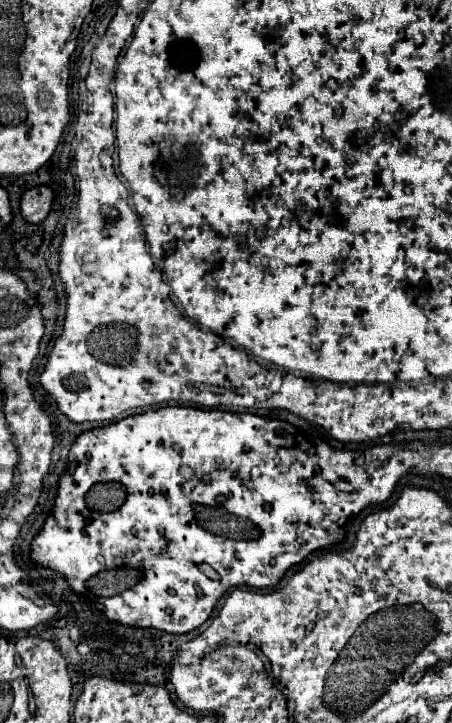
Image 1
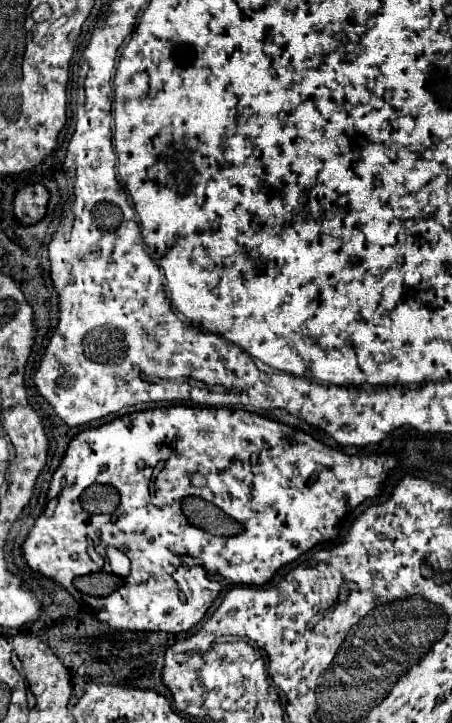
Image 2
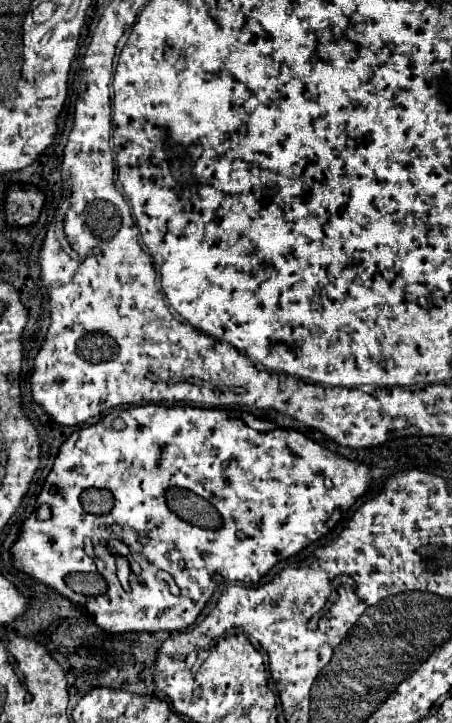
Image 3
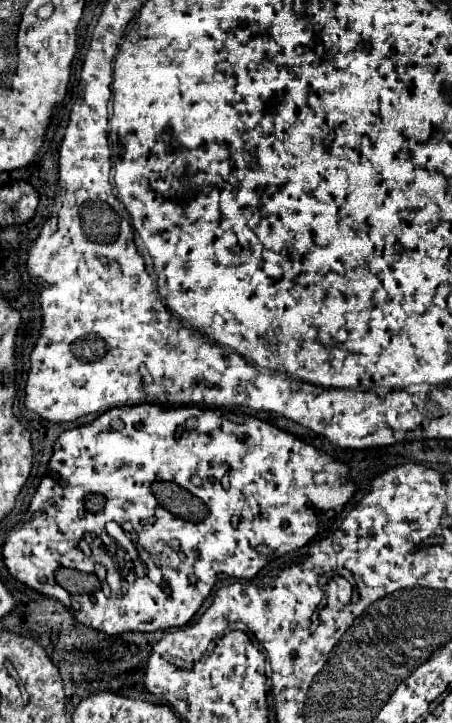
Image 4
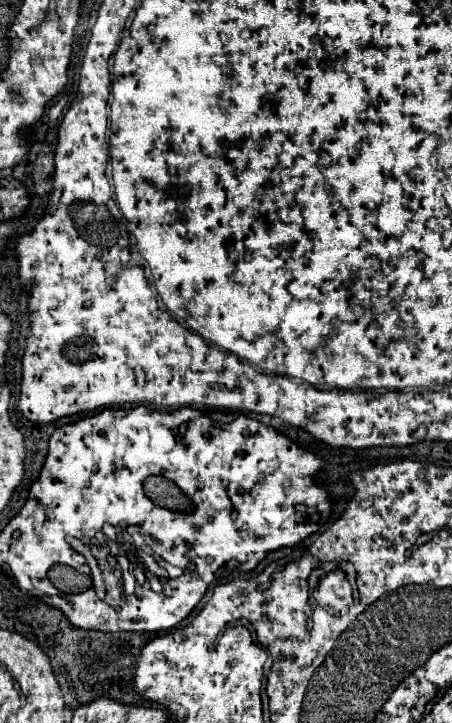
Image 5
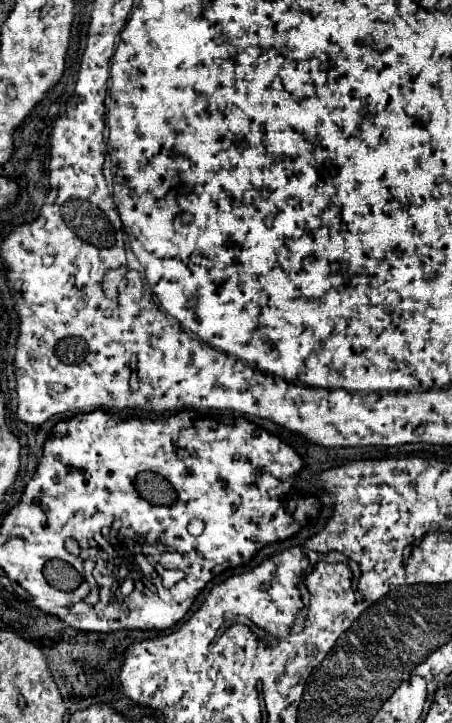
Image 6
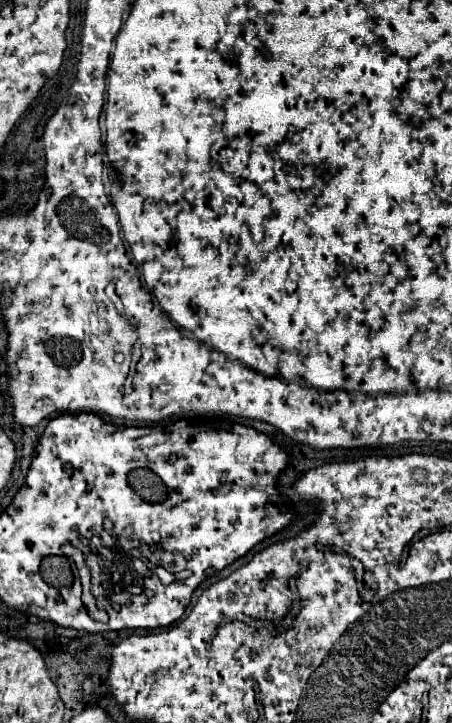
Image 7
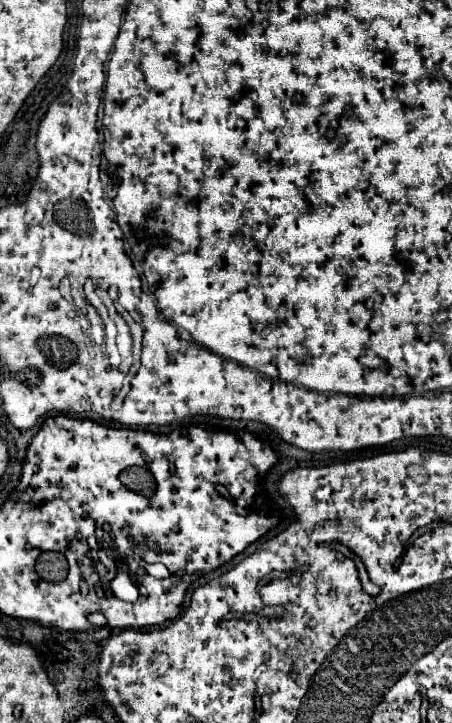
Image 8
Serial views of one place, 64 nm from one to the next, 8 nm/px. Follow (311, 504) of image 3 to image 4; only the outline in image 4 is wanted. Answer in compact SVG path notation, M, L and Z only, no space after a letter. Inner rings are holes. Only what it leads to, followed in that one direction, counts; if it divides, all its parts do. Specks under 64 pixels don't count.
M148 403L124 406L104 412L86 426L72 428L56 440L48 472L44 474L24 520L12 528L2 554L10 574L16 580L60 600L64 606L72 608L72 612L76 602L74 616L82 624L106 634L122 634L132 630L156 632L186 626L214 588L216 574L252 580L272 558L284 556L308 544L320 532L320 528L316 528L316 510L326 512L330 508L344 506L352 496L354 482L346 464L302 442L294 434L244 412ZM154 482L176 482L198 496L208 508L206 518L202 522L188 522L162 508L152 492ZM88 492L98 492L106 498L102 512L92 514L86 510L84 498ZM36 510L42 514L32 516ZM108 520L114 520L120 526L130 526L128 530L134 530L136 544L142 546L162 568L174 572L172 594L164 592L164 588L170 586L166 580L162 584L154 584L150 578L136 578L134 584L128 586L126 594L118 596L116 592L108 598L102 592L72 596L56 584L54 574L58 568L94 572L94 560L80 550L78 542L88 536L102 534Z

